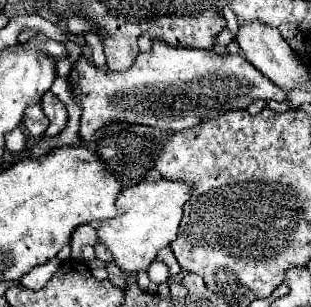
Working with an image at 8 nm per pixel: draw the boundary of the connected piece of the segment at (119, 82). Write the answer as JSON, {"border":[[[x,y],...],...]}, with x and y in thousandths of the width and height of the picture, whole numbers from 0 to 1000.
{"border":[[[492,134],[492,153],[479,173],[447,173],[421,225],[395,238],[331,231],[305,218],[286,192],[267,179],[235,205],[222,238],[222,296],[235,329],[260,349],[260,414],[254,440],[267,459],[299,459],[299,440],[350,407],[350,401],[441,401],[441,407],[479,407],[492,420],[524,427],[576,427],[621,407],[640,407],[646,394],[672,394],[711,368],[749,362],[749,355],[794,355],[826,322],[878,322],[878,329],[916,329],[923,303],[878,277],[839,231],[826,231],[788,186],[775,179],[698,179],[685,160],[595,160],[595,153],[550,153],[531,134]]]}

